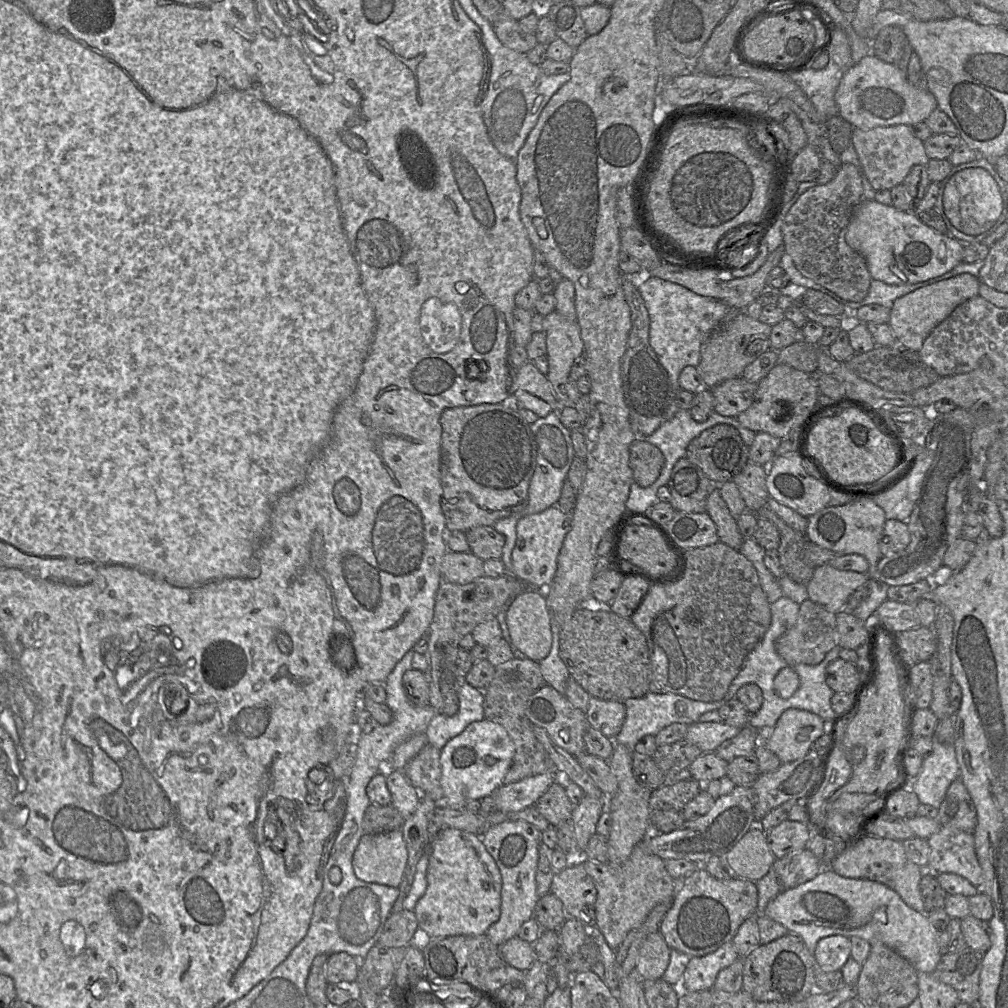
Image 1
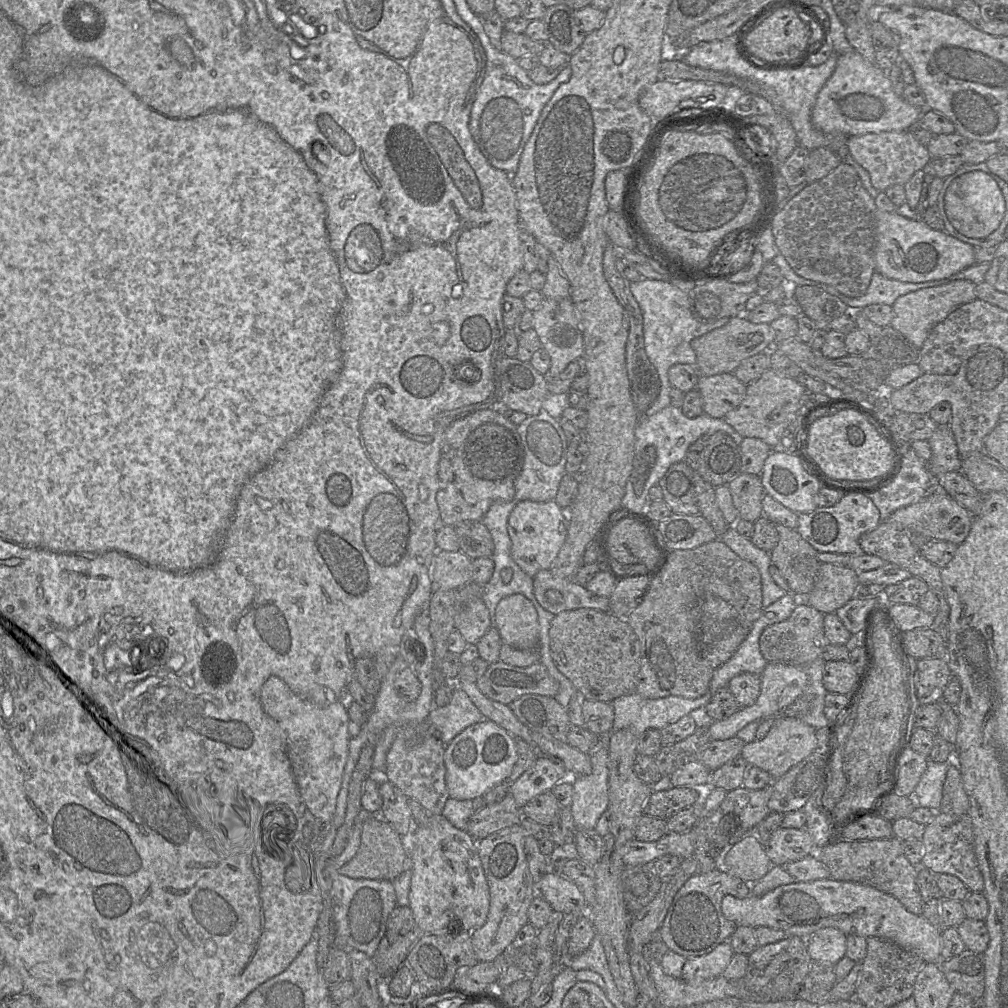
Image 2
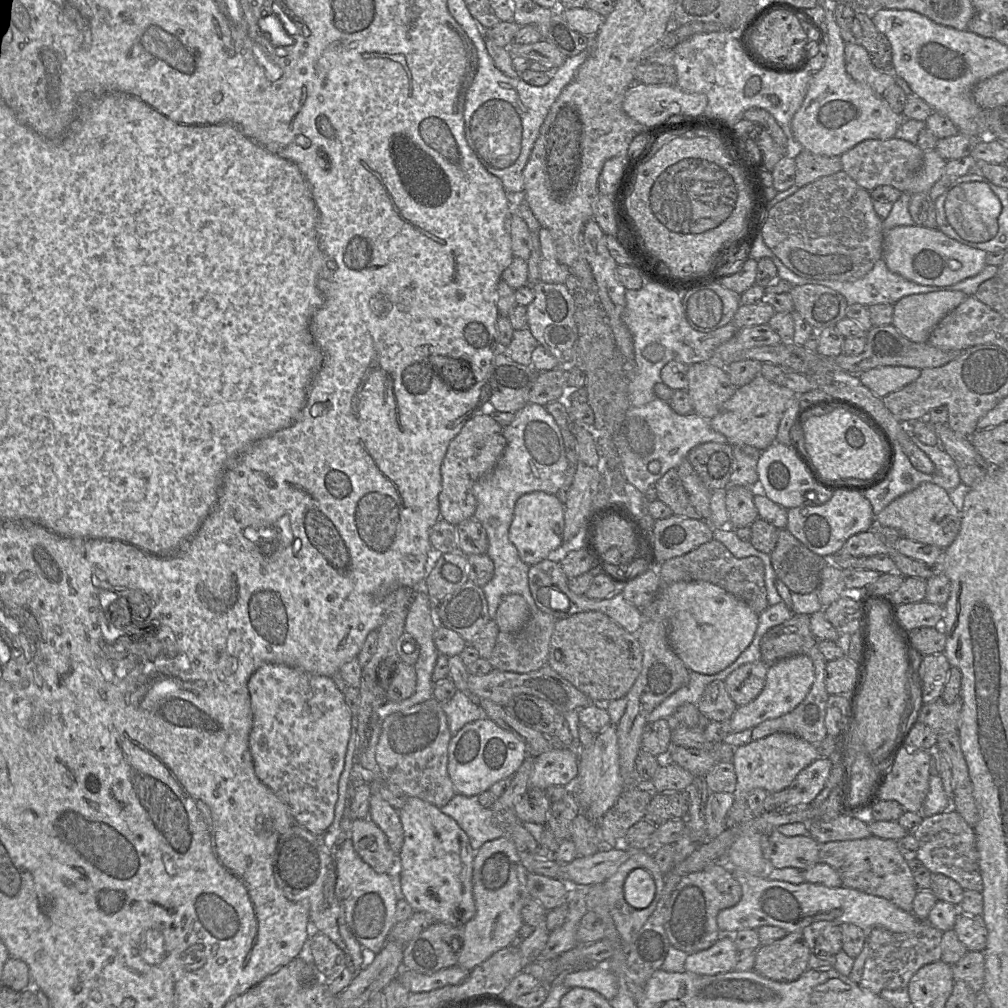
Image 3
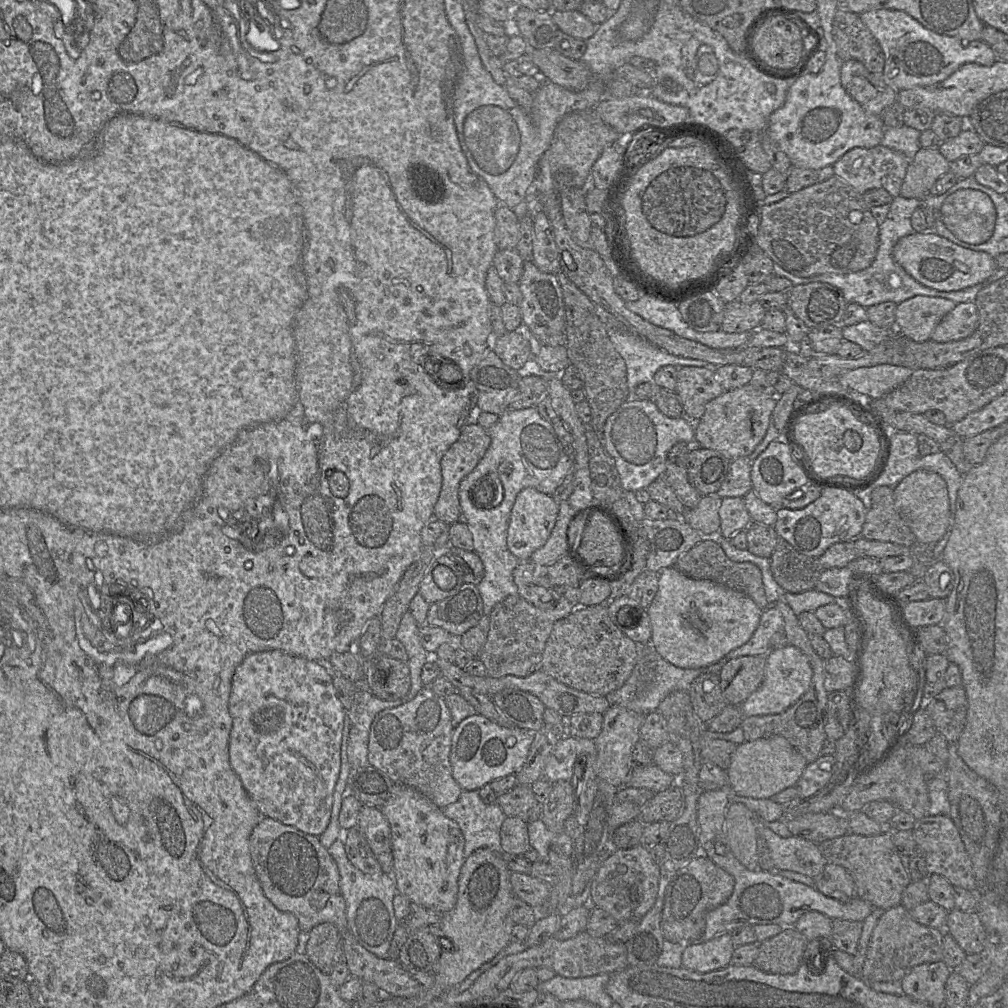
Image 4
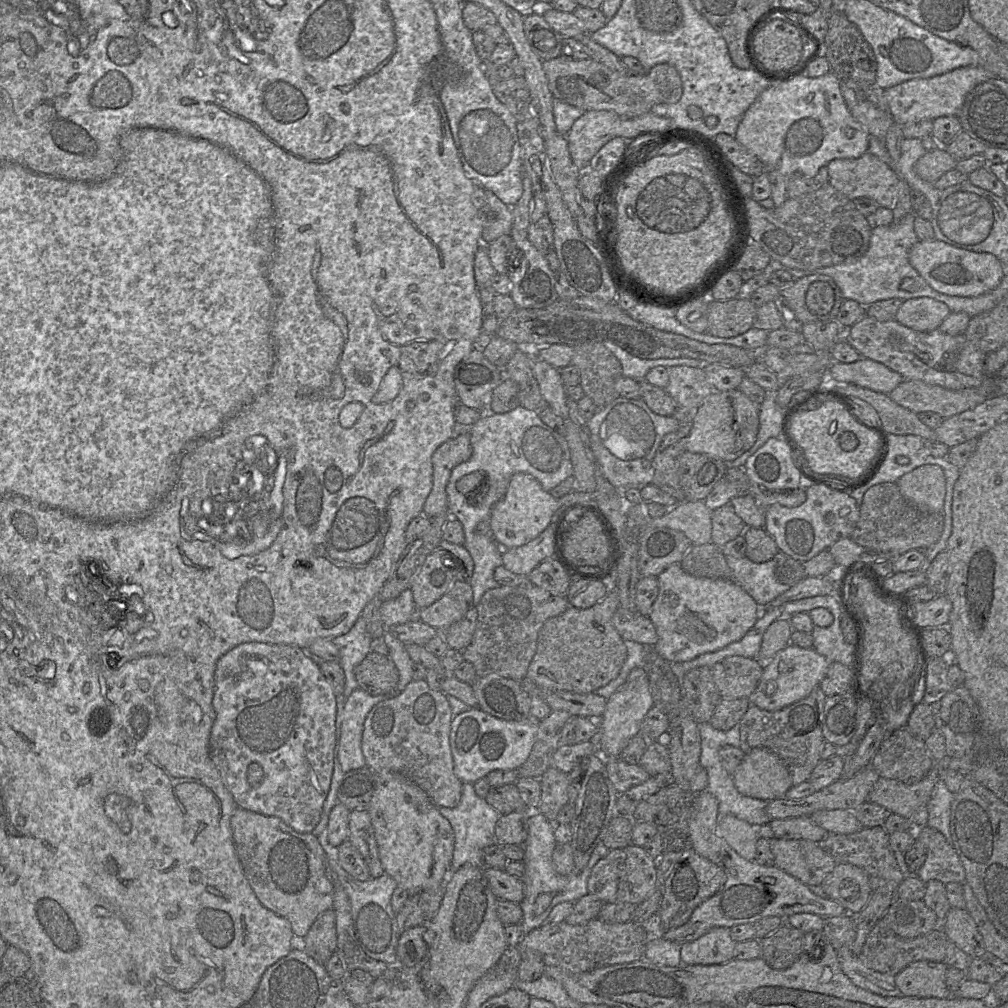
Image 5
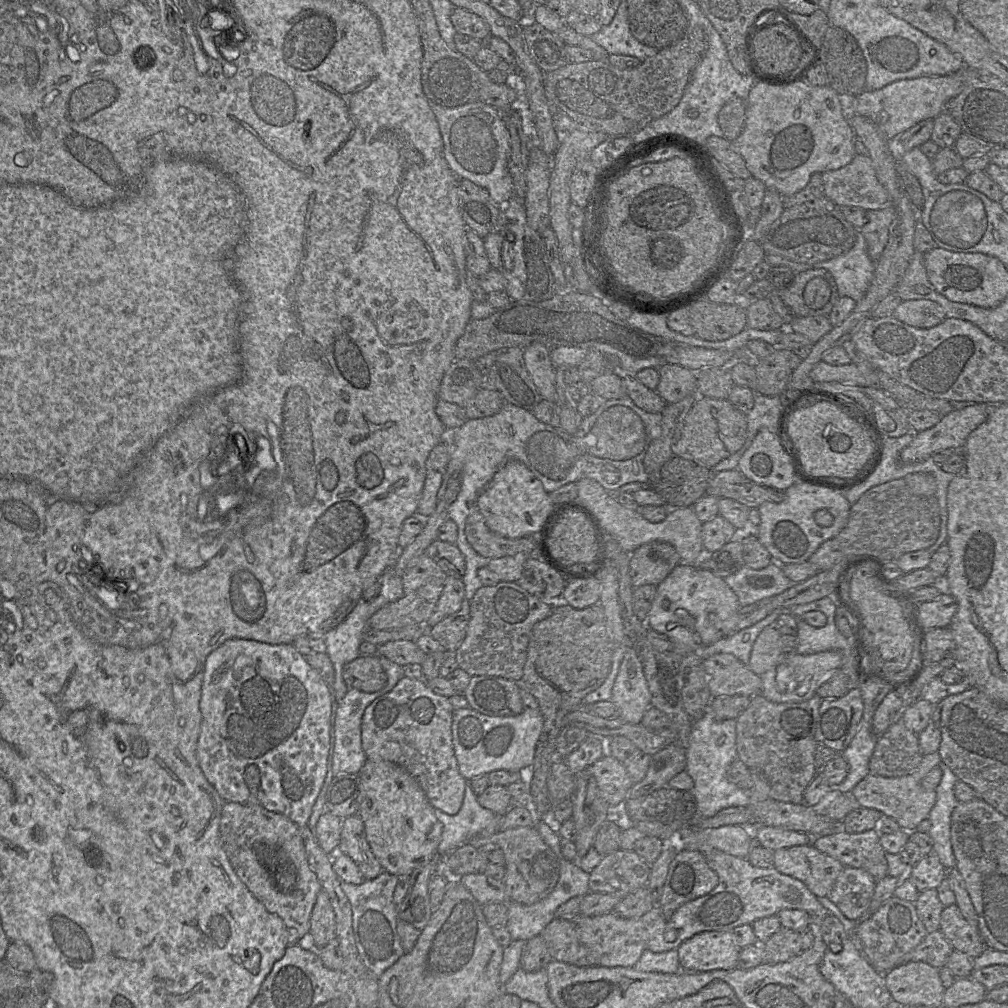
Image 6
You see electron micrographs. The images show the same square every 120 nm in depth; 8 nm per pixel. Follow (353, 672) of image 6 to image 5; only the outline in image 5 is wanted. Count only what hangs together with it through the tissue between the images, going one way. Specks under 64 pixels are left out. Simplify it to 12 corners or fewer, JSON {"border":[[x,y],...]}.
{"border":[[373,651],[354,668],[358,687],[371,696],[393,691],[399,672]]}

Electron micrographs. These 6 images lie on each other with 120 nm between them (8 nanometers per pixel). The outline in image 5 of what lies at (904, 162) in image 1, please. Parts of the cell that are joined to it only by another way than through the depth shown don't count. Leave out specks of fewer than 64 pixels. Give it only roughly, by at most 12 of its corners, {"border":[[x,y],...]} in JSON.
{"border":[[870,152],[834,159],[829,184],[894,208],[898,173]]}

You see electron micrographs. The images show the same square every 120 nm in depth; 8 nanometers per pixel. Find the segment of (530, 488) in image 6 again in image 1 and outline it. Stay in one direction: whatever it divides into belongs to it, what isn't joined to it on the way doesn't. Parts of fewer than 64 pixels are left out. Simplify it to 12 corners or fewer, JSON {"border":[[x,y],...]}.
{"border":[[557,505],[516,526],[512,573],[545,591],[570,515]]}

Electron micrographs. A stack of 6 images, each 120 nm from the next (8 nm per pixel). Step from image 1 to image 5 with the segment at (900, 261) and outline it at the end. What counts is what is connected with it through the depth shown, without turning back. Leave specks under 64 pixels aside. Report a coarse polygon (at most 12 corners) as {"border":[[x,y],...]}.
{"border":[[937,239],[909,262],[934,290],[975,297],[1007,269],[991,253]]}

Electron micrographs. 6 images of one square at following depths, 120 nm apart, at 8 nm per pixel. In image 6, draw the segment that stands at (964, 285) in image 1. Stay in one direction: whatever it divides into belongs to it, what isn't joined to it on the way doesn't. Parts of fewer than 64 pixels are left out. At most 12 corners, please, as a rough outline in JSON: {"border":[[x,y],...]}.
{"border":[[902,301],[892,317],[917,329],[941,324],[940,304]]}

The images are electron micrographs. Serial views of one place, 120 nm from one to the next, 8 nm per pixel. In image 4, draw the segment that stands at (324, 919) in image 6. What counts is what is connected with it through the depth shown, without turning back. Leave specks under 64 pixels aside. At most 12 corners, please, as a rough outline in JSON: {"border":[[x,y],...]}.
{"border":[[329,922],[313,927],[305,955],[329,975],[343,961]]}

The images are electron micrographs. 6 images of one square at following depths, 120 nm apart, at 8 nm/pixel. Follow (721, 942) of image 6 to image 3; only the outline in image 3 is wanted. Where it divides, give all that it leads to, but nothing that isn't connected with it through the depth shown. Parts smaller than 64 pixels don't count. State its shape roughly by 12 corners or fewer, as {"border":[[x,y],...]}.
{"border":[[732,935],[689,954],[685,971],[732,971],[738,953]]}

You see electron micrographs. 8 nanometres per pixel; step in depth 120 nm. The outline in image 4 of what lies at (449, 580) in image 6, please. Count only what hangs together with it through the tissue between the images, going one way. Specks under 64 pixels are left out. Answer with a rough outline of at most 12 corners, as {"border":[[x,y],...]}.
{"border":[[477,585],[430,604],[425,624],[459,638],[483,615]]}

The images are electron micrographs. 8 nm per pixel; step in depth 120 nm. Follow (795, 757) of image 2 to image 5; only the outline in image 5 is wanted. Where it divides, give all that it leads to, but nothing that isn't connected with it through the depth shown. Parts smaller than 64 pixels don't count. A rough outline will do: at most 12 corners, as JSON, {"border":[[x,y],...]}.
{"border":[[764,748],[746,753],[732,778],[764,801],[793,786],[784,762]]}

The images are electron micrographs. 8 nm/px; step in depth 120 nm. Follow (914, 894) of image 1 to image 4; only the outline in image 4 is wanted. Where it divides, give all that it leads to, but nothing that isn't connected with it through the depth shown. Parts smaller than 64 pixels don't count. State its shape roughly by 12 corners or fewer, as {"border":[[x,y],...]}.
{"border":[[892,832],[848,833],[818,844],[880,911],[912,881]]}

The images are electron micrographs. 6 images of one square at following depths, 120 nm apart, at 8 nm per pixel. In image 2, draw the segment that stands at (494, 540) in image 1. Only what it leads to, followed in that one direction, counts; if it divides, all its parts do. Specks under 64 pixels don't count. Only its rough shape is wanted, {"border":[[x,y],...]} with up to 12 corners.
{"border":[[481,521],[453,526],[471,559],[491,557],[494,543]]}

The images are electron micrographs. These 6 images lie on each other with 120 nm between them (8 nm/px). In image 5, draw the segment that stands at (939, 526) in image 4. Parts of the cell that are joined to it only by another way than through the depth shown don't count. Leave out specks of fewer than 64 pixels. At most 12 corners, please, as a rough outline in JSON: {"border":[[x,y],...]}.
{"border":[[922,465],[898,481],[901,494],[925,513],[943,512],[946,478]]}

